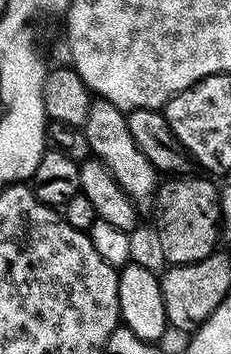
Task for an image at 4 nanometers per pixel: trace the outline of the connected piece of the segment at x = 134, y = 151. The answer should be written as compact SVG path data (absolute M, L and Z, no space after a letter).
M96 99L92 102L90 115L86 115L86 123L82 128L86 135L86 143L90 143L92 157L101 161L110 171L110 175L114 175L118 185L136 204L137 210L151 210L158 188L158 174L150 163L150 159L146 159L146 155L142 155L142 147L138 147L138 143L134 143L134 135L130 135L128 113L116 107L114 103Z

